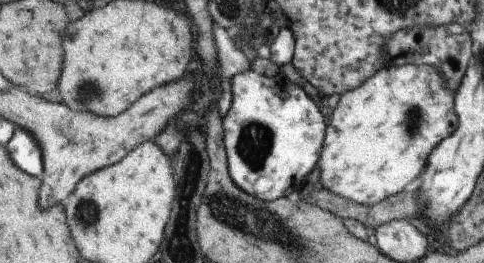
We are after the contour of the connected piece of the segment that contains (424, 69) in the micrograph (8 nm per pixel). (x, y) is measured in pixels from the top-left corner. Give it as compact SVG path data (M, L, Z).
M427 64L387 65L359 84L359 87L346 91L326 125L317 165L321 169L324 187L355 203L367 205L411 188L424 172L431 152L456 130L456 91L448 88L446 79L436 67Z

